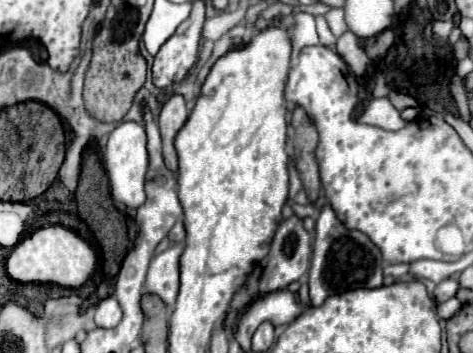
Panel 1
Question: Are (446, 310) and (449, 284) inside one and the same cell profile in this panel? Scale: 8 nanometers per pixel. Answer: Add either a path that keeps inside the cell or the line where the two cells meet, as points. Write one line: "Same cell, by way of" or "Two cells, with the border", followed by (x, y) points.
Two cells, with the border (438, 304), (444, 303), (445, 301), (451, 299), (451, 297), (455, 296)

